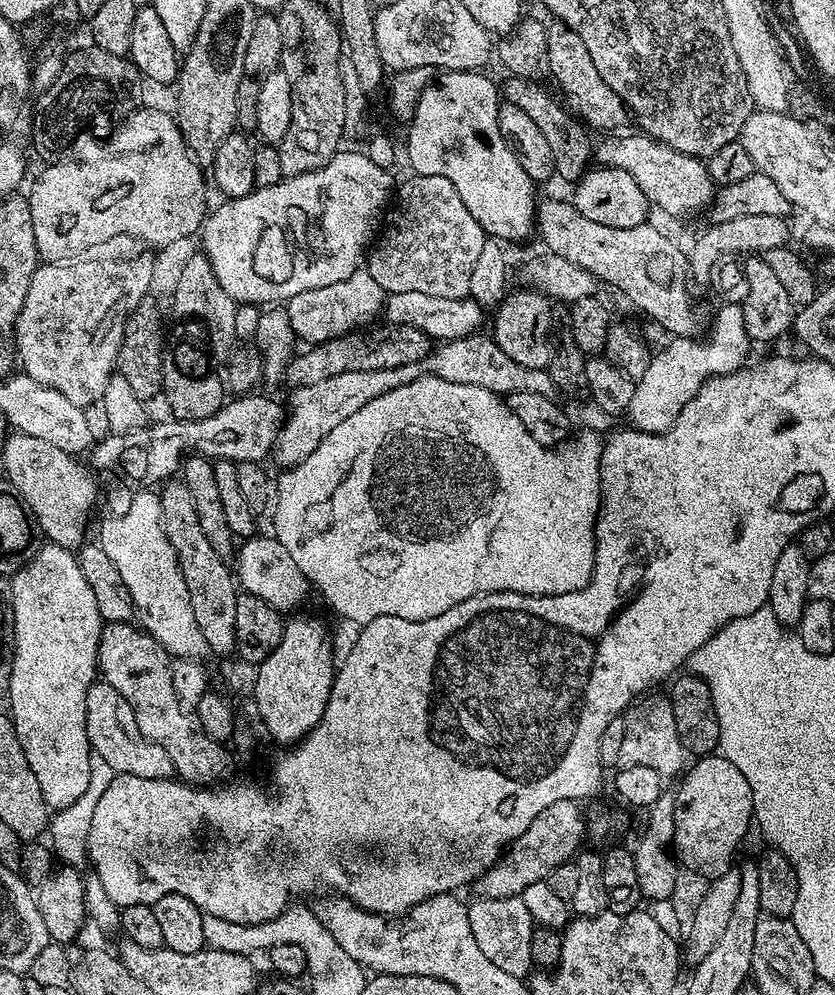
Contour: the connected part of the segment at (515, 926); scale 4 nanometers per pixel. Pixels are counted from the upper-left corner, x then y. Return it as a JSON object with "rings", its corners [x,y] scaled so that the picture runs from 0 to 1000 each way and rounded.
{"rings":[[[576,901],[566,906],[560,909],[563,935],[568,935],[568,944],[572,951],[577,951],[577,959],[582,959],[582,963],[587,963],[592,971],[596,971],[596,975],[606,975],[606,979],[616,979],[624,983],[631,982],[640,973],[635,959],[640,926],[624,902]]]}

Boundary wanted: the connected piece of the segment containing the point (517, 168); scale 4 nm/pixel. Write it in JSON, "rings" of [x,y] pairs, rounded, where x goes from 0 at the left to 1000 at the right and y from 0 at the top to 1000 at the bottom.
{"rings":[[[532,70],[523,75],[521,81],[513,85],[499,103],[489,131],[489,161],[493,164],[492,172],[499,177],[528,177],[534,179],[549,191],[553,203],[558,203],[558,211],[568,215],[586,238],[600,243],[608,241],[628,241],[638,236],[644,208],[643,186],[625,171],[623,158],[613,152],[613,146],[605,141],[596,127],[596,111],[601,104],[596,84],[576,73],[544,72]]]}

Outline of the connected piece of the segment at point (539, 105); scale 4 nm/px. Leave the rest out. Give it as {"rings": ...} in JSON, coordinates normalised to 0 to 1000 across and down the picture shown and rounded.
{"rings":[[[610,75],[608,81],[601,84],[601,96],[605,102],[616,107],[620,107],[628,112],[632,118],[644,126],[644,131],[649,131],[649,135],[654,138],[654,143],[659,146],[659,155],[663,159],[663,173],[667,178],[672,177],[675,181],[689,183],[699,176],[702,170],[705,168],[707,162],[711,157],[711,141],[708,141],[705,130],[674,104],[672,106],[663,97],[659,96],[650,88],[649,83],[641,79],[632,79],[630,77],[620,77]]]}

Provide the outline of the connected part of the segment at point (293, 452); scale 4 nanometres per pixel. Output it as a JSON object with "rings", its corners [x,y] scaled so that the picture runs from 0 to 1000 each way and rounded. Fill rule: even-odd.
{"rings":[[[566,336],[547,342],[534,342],[523,345],[517,354],[501,364],[491,364],[486,368],[472,368],[462,372],[424,372],[414,376],[400,376],[400,380],[386,380],[386,384],[376,384],[371,388],[350,390],[350,399],[343,403],[340,426],[335,430],[328,451],[328,461],[337,471],[351,470],[366,460],[377,458],[384,453],[383,445],[395,432],[400,432],[408,424],[414,424],[419,416],[429,416],[438,404],[448,400],[457,400],[457,396],[467,396],[477,388],[496,384],[507,378],[523,378],[534,384],[549,384],[558,388],[577,388],[577,392],[587,392],[595,396],[635,392],[635,396],[649,396],[665,399],[667,397],[663,384],[655,372],[631,370],[610,360],[588,337]]]}

